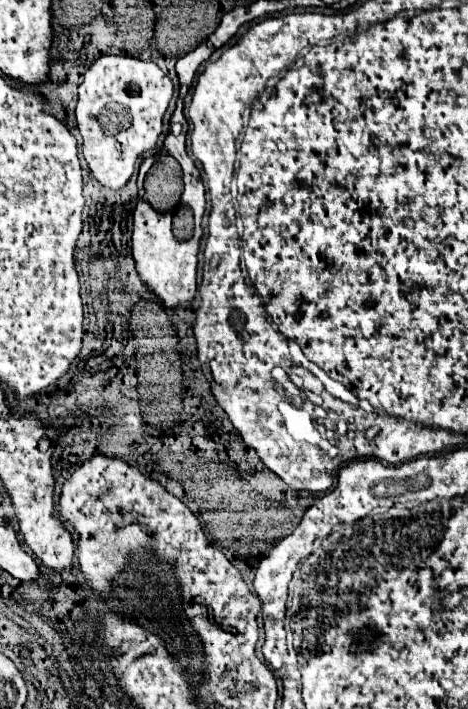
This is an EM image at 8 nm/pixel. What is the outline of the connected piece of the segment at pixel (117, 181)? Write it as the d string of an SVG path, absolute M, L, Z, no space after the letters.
M103 54L85 72L85 80L79 86L75 116L83 136L83 156L91 174L103 186L119 190L127 184L135 170L135 162L155 146L171 96L173 82L155 62Z

